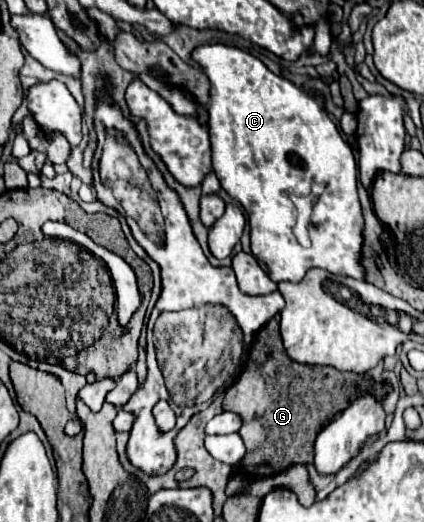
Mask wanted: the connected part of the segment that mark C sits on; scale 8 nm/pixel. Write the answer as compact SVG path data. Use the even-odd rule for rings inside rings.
M201 45L193 51L193 59L203 67L205 75L209 77L211 81L211 101L209 101L209 129L211 129L211 149L213 149L213 169L221 181L221 187L235 199L243 205L247 217L249 217L249 227L251 227L251 251L255 255L255 259L259 261L259 265L267 271L267 275L275 281L275 283L281 283L281 281L291 281L291 283L299 283L303 281L307 269L311 267L321 267L333 275L341 275L341 277L353 277L353 279L365 279L365 267L361 265L361 247L363 247L363 213L361 213L361 205L359 205L359 197L357 197L357 163L355 163L355 157L353 157L353 151L351 147L343 141L343 137L339 135L335 123L329 119L327 111L325 111L325 99L321 93L313 91L313 93L307 93L303 89L299 89L295 83L291 83L289 79L281 77L281 75L275 75L271 73L257 57L237 49L237 47L227 47L227 45ZM314 183L323 183L325 185L325 191L321 195L321 217L329 217L329 227L327 223L321 223L321 231L313 237L313 245L311 249L305 249L297 243L295 235L293 235L293 225L295 225L295 207L291 201L287 201L287 193L293 193L293 195L311 195L312 186Z

